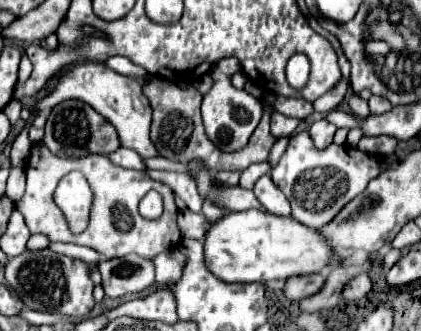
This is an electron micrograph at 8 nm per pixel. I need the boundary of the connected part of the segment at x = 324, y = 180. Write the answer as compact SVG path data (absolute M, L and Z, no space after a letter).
M303 129L289 137L289 145L279 165L269 175L271 181L287 195L293 209L293 219L307 227L321 229L323 225L333 221L343 205L347 205L355 195L363 193L367 183L375 179L383 169L387 169L383 157L367 155L349 145L331 143L325 151L317 151L309 137L309 131Z

